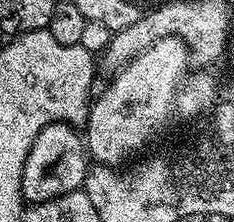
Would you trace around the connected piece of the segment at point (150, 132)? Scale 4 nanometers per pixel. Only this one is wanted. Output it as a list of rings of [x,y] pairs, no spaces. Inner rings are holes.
[[[179,37],[162,39],[127,62],[91,102],[86,122],[86,148],[91,160],[102,165],[123,166],[139,158],[145,152],[143,149],[167,129],[192,121],[204,112],[207,114],[218,101],[216,81],[208,71],[188,74],[188,65],[190,54]]]

